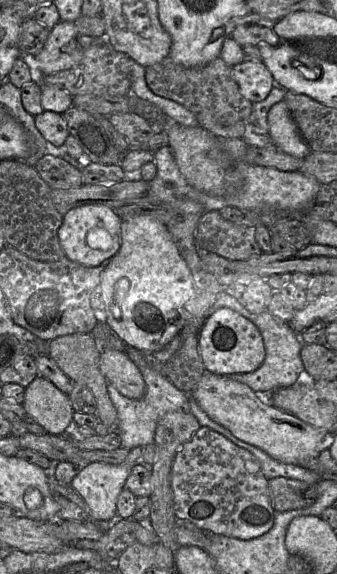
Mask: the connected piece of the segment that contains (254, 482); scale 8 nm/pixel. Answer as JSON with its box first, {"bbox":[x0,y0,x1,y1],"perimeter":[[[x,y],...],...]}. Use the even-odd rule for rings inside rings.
{"bbox":[171,426,275,539],"perimeter":[[[201,426],[178,450],[171,470],[171,487],[176,518],[187,519],[205,532],[252,539],[265,534],[273,526],[275,510],[260,462],[249,451],[208,427]]]}

